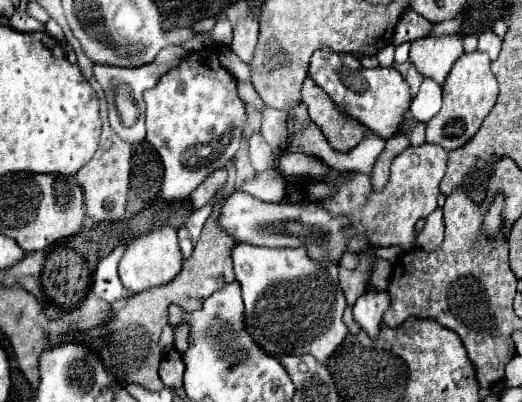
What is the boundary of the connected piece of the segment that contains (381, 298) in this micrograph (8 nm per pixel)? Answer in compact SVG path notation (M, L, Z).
M365 291L355 307L353 307L353 315L357 319L357 323L361 325L361 329L365 329L369 333L369 337L377 337L379 335L379 327L381 327L381 317L389 307L389 295L387 291Z

